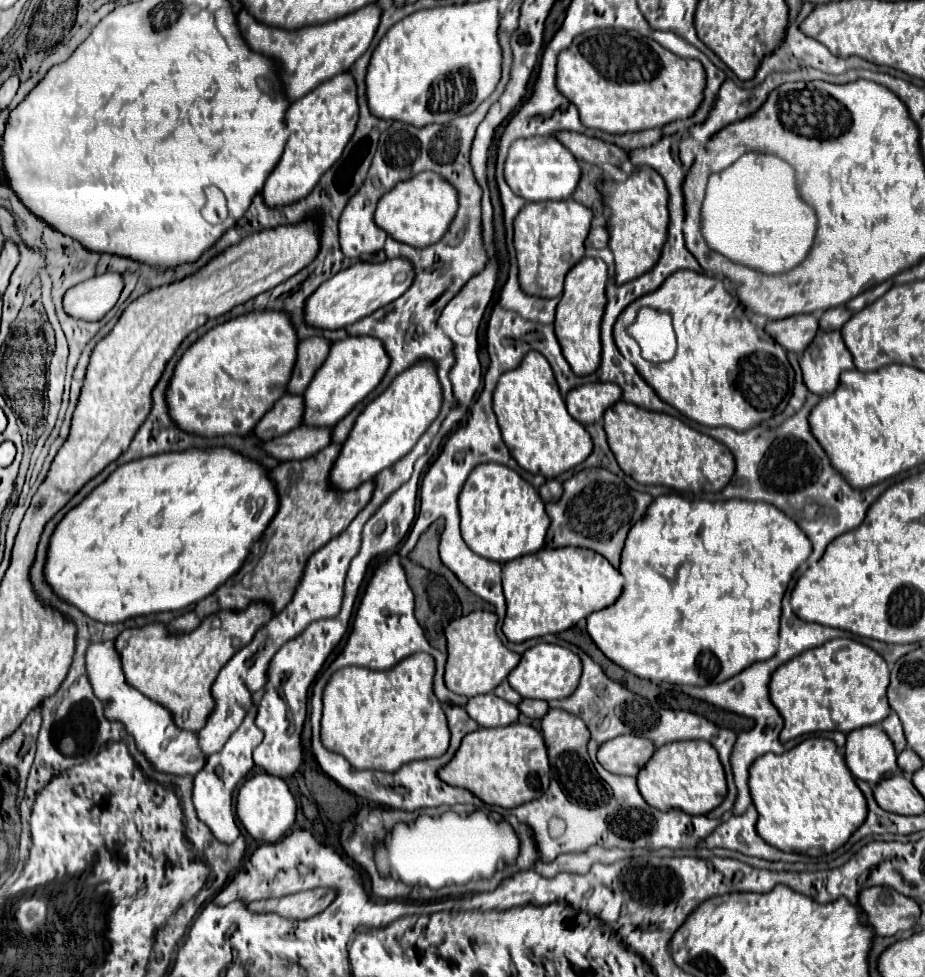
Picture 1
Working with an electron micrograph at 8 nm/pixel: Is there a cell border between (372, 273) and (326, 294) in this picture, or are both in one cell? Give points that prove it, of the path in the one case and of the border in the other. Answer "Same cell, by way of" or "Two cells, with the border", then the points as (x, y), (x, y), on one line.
Same cell, by way of (351, 273)

